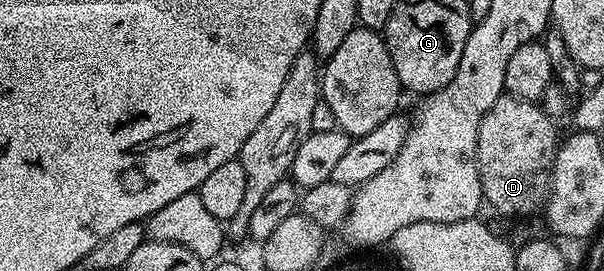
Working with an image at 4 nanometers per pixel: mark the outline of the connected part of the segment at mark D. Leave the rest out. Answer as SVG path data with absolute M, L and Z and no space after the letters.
M502 96L496 100L494 107L490 107L490 111L486 111L478 127L476 162L487 208L489 205L504 217L528 217L543 210L552 184L552 164L558 148L558 136L552 125L555 125L553 118L544 114L537 102L523 101L517 97Z

